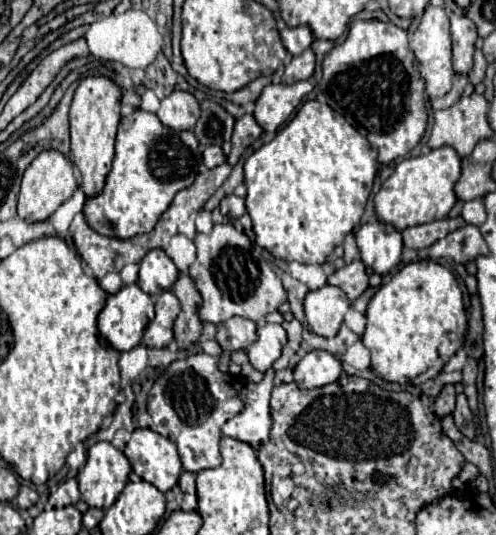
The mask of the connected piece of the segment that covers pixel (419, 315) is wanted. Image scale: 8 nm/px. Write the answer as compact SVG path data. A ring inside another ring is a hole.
M433 260L407 264L383 284L367 306L367 328L361 336L371 352L371 368L387 382L423 384L435 378L449 358L463 346L467 316L458 280Z

